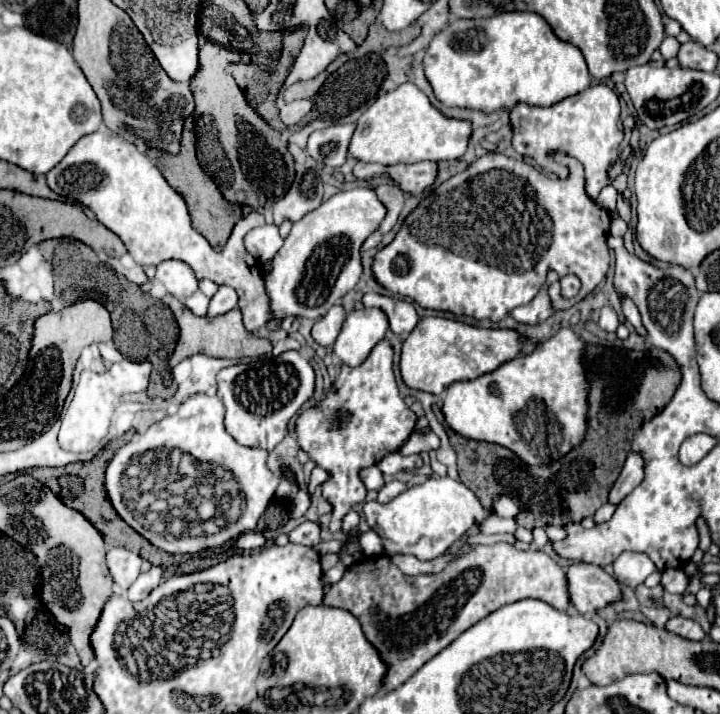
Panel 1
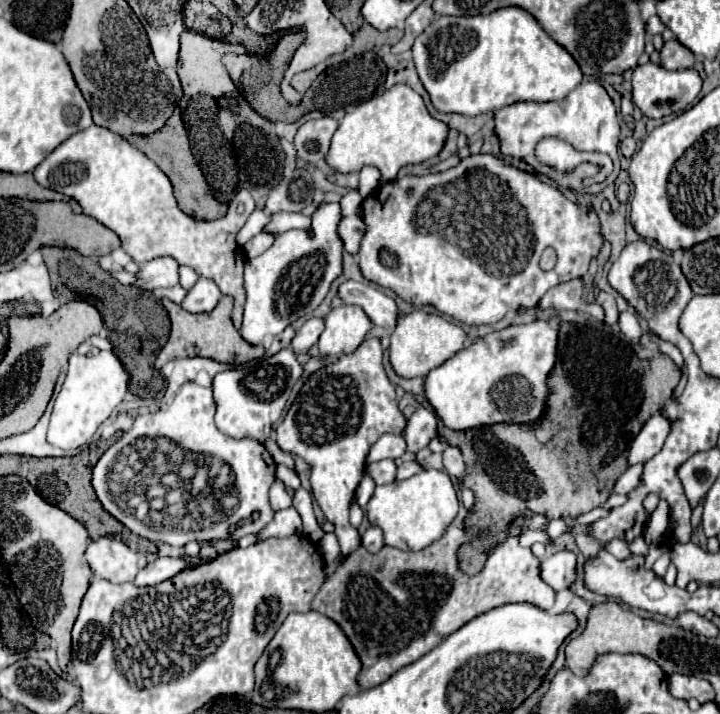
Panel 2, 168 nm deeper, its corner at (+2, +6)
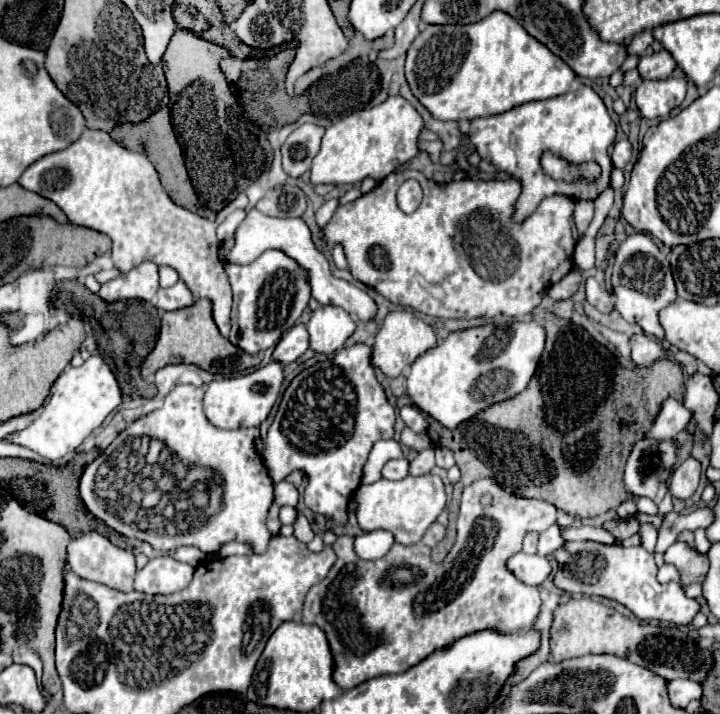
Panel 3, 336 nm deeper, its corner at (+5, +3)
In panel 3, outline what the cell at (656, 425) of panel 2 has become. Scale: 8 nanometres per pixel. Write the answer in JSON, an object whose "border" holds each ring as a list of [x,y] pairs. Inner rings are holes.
{"border":[[[666,398],[652,428],[646,432],[646,438],[658,440],[658,442],[674,440],[676,434],[688,426],[690,418],[692,418],[690,410],[686,410],[676,398]]]}

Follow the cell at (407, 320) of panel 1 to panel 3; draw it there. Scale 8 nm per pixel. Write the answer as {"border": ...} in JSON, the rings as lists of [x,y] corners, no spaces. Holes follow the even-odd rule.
{"border":[[[250,210],[248,216],[244,218],[244,222],[236,230],[234,250],[230,250],[228,262],[250,264],[262,252],[272,250],[272,248],[284,250],[290,258],[296,258],[296,262],[300,262],[300,266],[304,266],[304,270],[308,270],[310,286],[312,286],[312,296],[320,304],[330,304],[330,306],[344,308],[358,322],[370,322],[376,316],[378,306],[376,306],[376,302],[364,290],[352,286],[346,280],[340,280],[340,278],[332,276],[326,256],[316,248],[316,244],[312,240],[312,234],[310,234],[310,228],[306,226],[306,222],[302,218],[272,218],[272,216],[266,216],[266,214],[258,212],[258,210]]]}

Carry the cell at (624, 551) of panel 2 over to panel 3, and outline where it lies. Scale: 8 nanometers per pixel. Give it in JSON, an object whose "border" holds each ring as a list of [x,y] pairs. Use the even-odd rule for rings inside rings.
{"border":[[[554,524],[550,526],[546,532],[540,534],[540,542],[538,542],[538,556],[550,556],[556,550],[560,550],[566,544],[566,540],[560,534],[560,528]]]}

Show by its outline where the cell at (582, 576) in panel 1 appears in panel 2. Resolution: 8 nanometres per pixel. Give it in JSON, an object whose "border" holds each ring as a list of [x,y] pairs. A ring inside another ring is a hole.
{"border":[[[559,551],[551,557],[541,559],[541,579],[551,585],[555,591],[569,589],[575,581],[575,563],[577,557],[571,551]]]}

